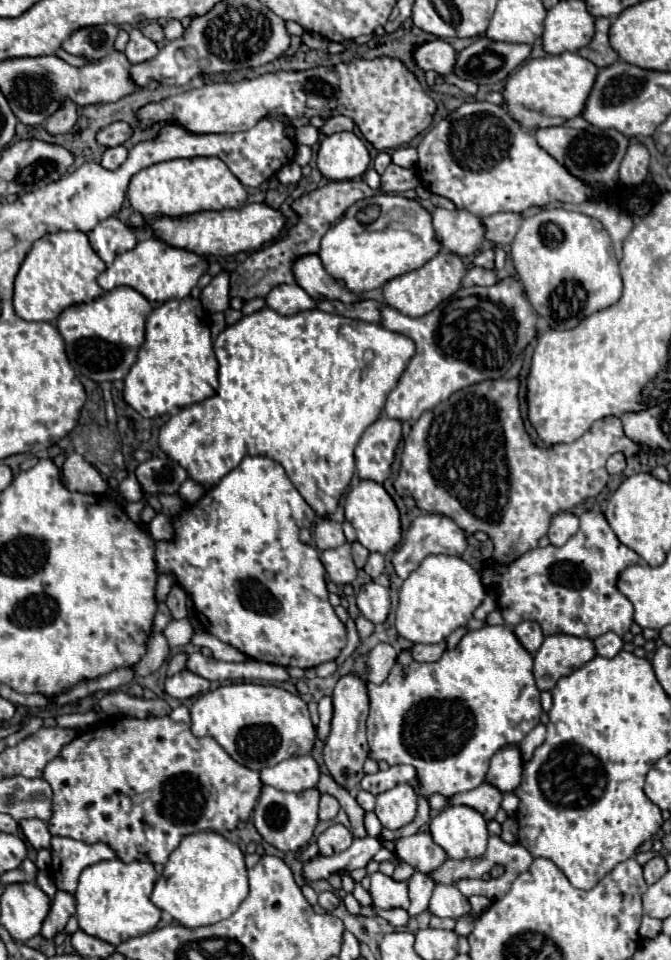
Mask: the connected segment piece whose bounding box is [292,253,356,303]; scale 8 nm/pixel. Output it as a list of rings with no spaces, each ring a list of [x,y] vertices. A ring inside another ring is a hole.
[[[302,255],[292,263],[292,273],[296,277],[296,283],[312,297],[312,299],[342,299],[344,303],[356,301],[356,295],[350,293],[340,281],[332,279],[318,255]]]

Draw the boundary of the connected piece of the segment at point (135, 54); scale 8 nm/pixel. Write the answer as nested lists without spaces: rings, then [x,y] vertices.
[[[132,29],[130,31],[130,41],[126,45],[126,57],[128,57],[128,61],[142,63],[142,61],[148,61],[148,59],[156,57],[156,53],[158,53],[156,43],[150,41],[148,37],[144,37],[140,29]]]

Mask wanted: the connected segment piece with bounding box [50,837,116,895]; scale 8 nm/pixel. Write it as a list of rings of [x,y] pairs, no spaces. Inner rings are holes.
[[[52,837],[50,849],[52,849],[50,877],[60,891],[66,891],[70,895],[76,893],[78,877],[86,867],[116,857],[114,851],[110,851],[110,847],[102,847],[102,843],[86,845],[66,837]]]

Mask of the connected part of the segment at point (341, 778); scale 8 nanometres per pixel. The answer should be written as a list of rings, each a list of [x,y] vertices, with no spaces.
[[[344,675],[336,683],[332,703],[334,703],[334,717],[332,717],[330,735],[324,743],[324,763],[326,763],[332,779],[340,787],[344,787],[346,791],[354,791],[356,787],[360,787],[360,781],[366,775],[362,771],[362,765],[368,757],[368,743],[366,743],[368,691],[366,691],[364,679],[358,675]]]

